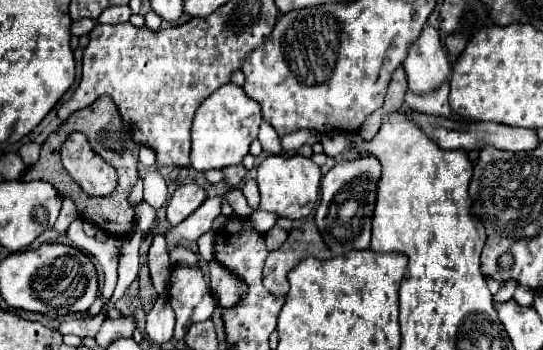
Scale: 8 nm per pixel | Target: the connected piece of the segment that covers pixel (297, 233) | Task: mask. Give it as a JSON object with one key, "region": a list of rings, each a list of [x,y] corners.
{"region":[[[315,226],[295,228],[289,232],[289,240],[275,252],[269,252],[263,270],[263,284],[275,296],[287,296],[287,274],[295,268],[303,258],[319,258],[329,260],[331,252],[325,246],[319,230]]]}

